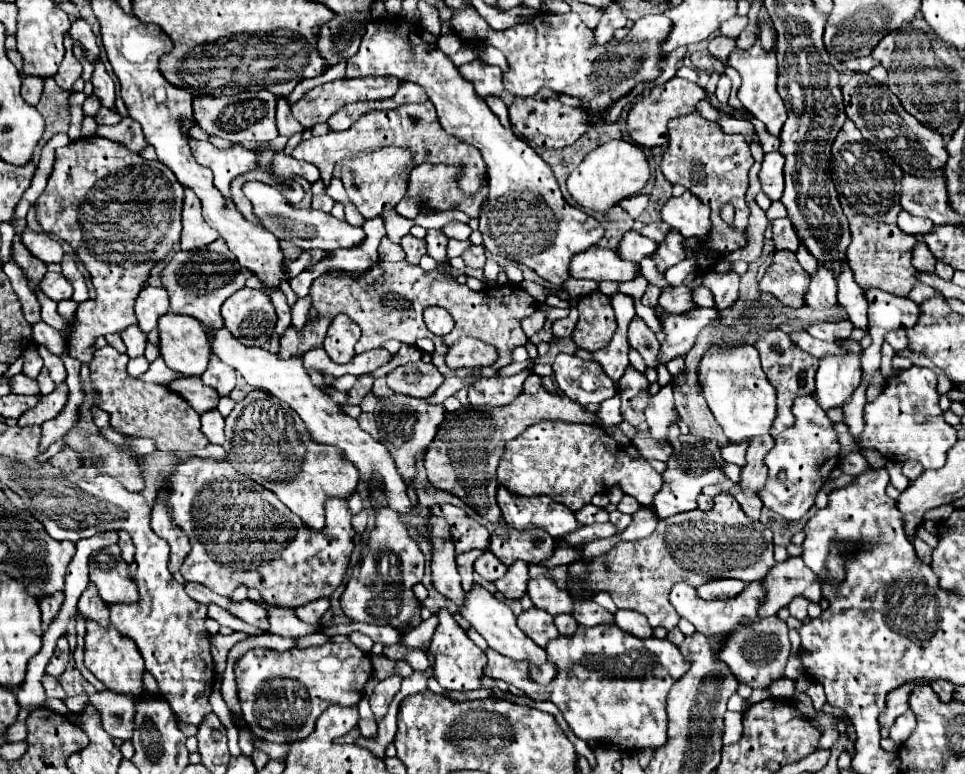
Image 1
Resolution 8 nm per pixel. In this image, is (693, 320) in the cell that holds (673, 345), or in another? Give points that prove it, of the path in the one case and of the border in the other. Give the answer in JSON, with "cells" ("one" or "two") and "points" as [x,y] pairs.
{"cells":"one","points":[[681,333]]}

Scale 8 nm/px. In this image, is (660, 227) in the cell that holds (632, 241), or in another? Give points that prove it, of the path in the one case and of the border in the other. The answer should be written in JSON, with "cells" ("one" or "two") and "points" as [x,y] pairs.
{"cells":"two","points":[[637,229],[641,235],[644,235],[645,237],[652,239],[653,241],[655,241],[655,243],[658,244]]}

